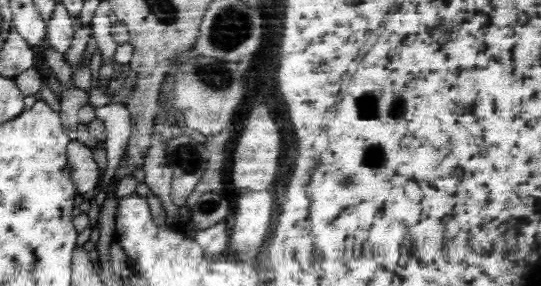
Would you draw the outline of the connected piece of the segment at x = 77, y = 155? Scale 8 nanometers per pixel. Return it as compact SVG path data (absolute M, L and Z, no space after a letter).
M77 139L71 140L67 145L67 157L71 180L79 197L94 190L101 172L90 148Z

